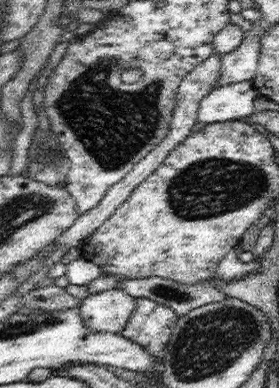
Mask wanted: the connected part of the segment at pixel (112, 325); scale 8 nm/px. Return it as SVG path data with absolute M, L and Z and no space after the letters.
M110 288L83 298L79 313L90 332L118 334L128 324L135 309L135 300L120 288Z

